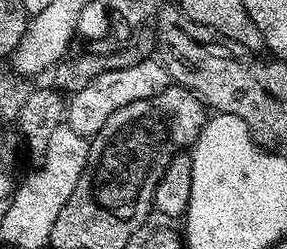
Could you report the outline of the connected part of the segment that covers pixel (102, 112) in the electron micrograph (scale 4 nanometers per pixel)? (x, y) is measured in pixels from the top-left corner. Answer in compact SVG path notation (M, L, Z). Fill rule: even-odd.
M136 59L132 66L123 67L121 70L105 71L103 75L97 76L97 79L93 79L87 87L77 91L70 98L71 105L69 101L69 112L65 117L66 124L76 129L82 137L90 139L97 131L101 131L101 127L105 127L113 111L121 111L121 107L129 103L154 97L162 89L167 88L168 84L167 68L157 59L151 59L151 61Z

